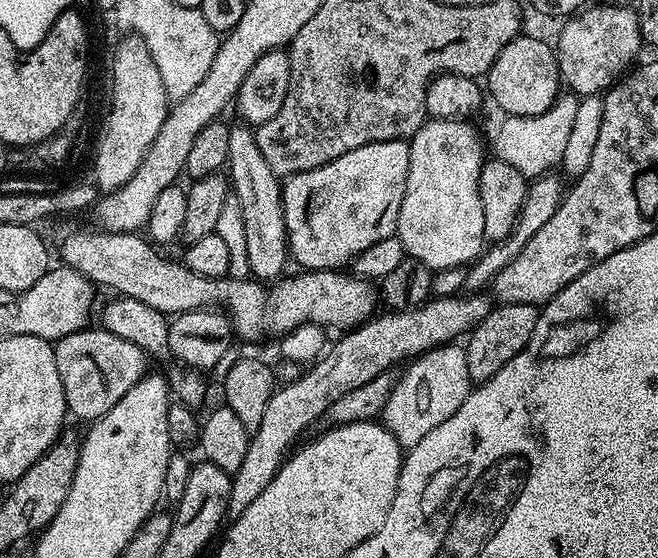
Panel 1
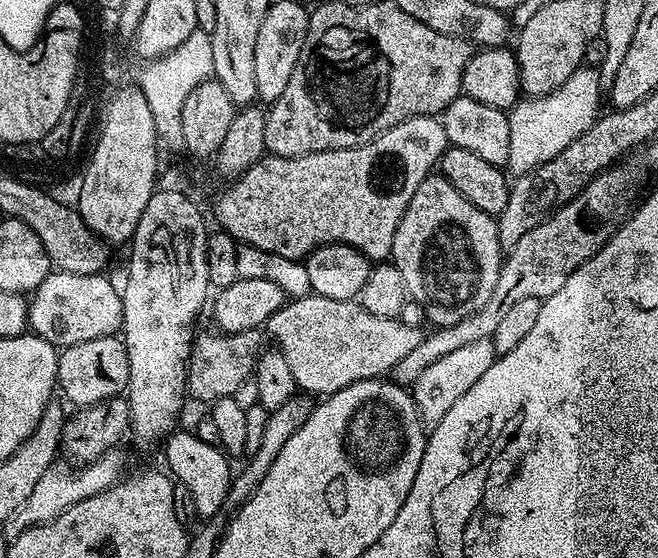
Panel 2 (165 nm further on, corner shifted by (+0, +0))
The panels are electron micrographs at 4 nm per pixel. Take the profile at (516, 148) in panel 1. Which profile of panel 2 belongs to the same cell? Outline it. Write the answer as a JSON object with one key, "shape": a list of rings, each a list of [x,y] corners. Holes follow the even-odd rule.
{"shape":[[[582,66],[578,70],[574,70],[574,74],[570,78],[566,78],[566,82],[562,82],[562,86],[558,86],[558,90],[554,90],[545,96],[521,98],[512,105],[508,112],[508,121],[510,122],[510,158],[506,168],[513,177],[517,178],[526,175],[526,173],[536,167],[540,167],[543,163],[557,157],[576,138],[581,138],[584,132],[589,131],[597,117],[601,115],[600,97],[602,97],[602,91],[599,86],[599,74],[595,67],[588,67]]]}

